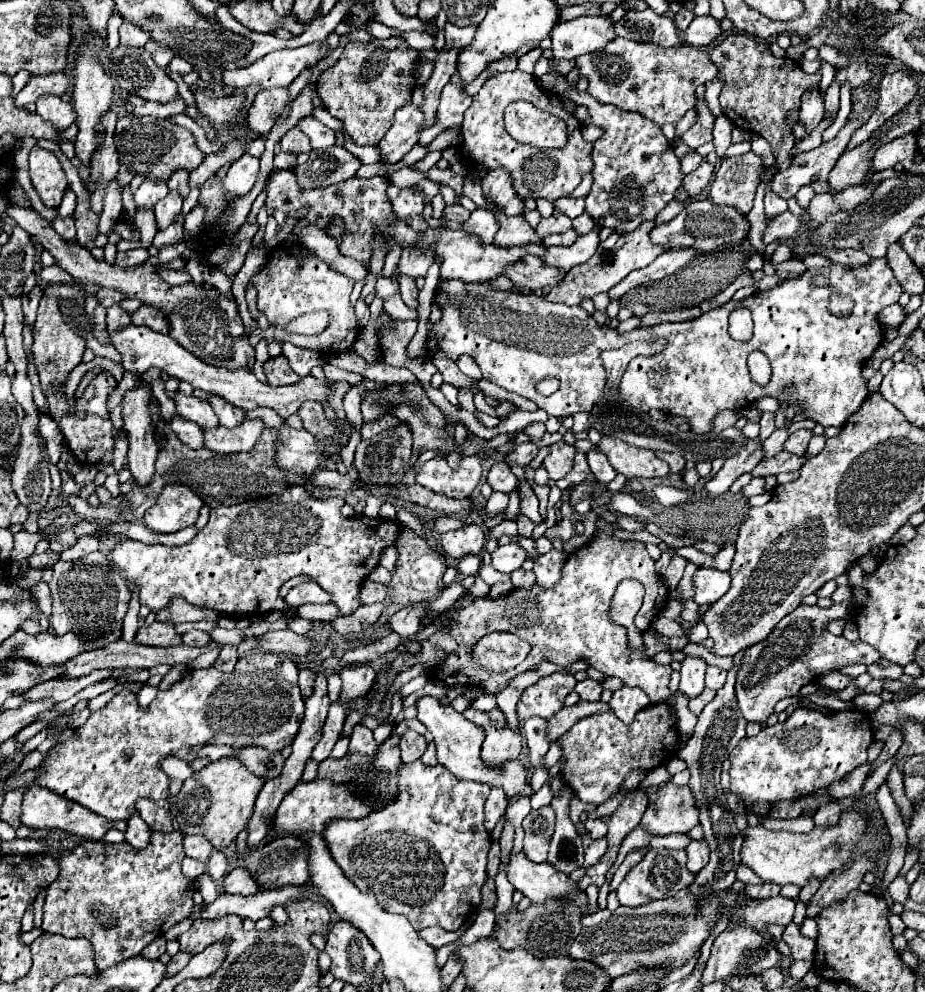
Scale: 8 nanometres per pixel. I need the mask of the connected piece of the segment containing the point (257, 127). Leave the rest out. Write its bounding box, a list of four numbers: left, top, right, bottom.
[248,68,312,136]

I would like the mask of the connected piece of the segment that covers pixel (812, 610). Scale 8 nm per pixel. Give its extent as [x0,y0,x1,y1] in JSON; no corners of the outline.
[736,602,880,722]

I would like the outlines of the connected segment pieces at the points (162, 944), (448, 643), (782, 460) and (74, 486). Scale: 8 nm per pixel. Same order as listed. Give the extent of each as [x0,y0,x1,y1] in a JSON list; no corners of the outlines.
[[142,936,166,960],[366,530,672,716],[752,452,806,476],[60,470,82,500]]

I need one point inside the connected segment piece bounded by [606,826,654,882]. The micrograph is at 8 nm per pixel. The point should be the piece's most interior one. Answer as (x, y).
(638, 838)

